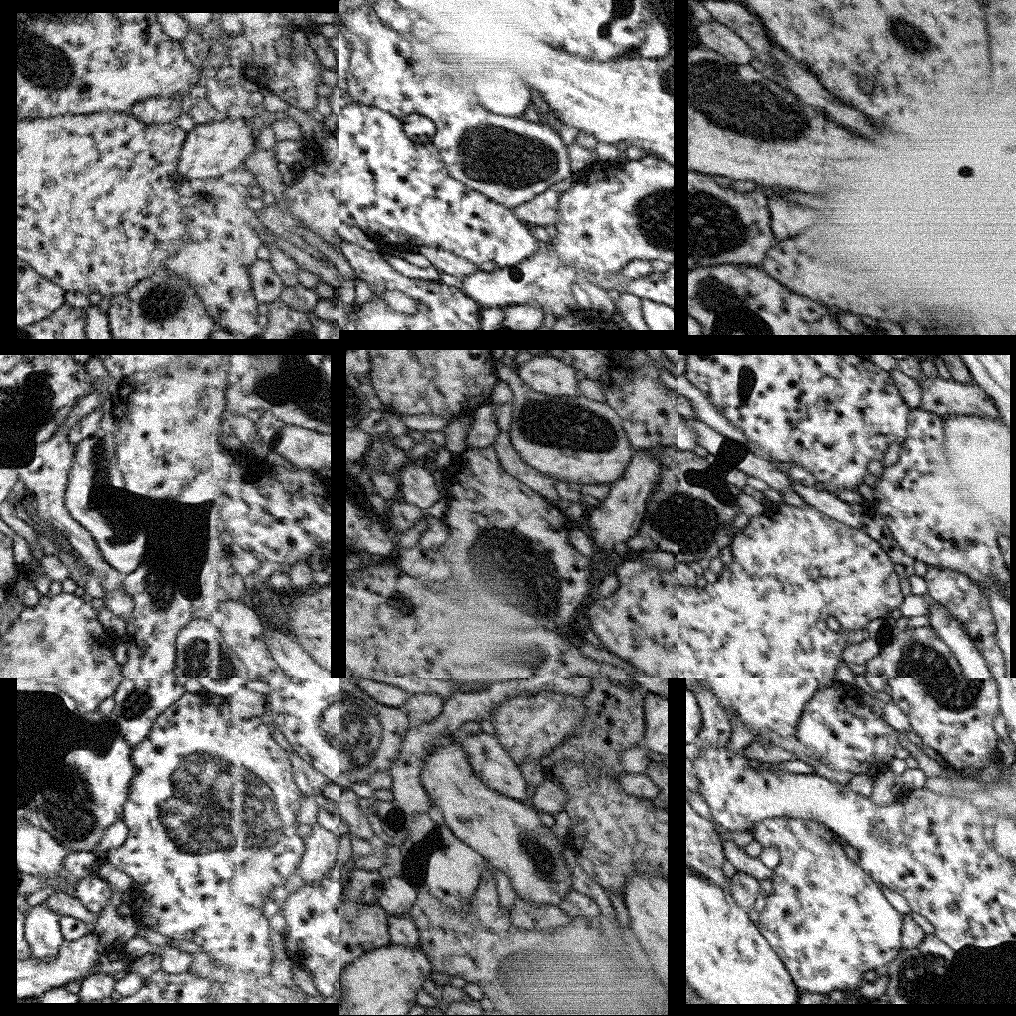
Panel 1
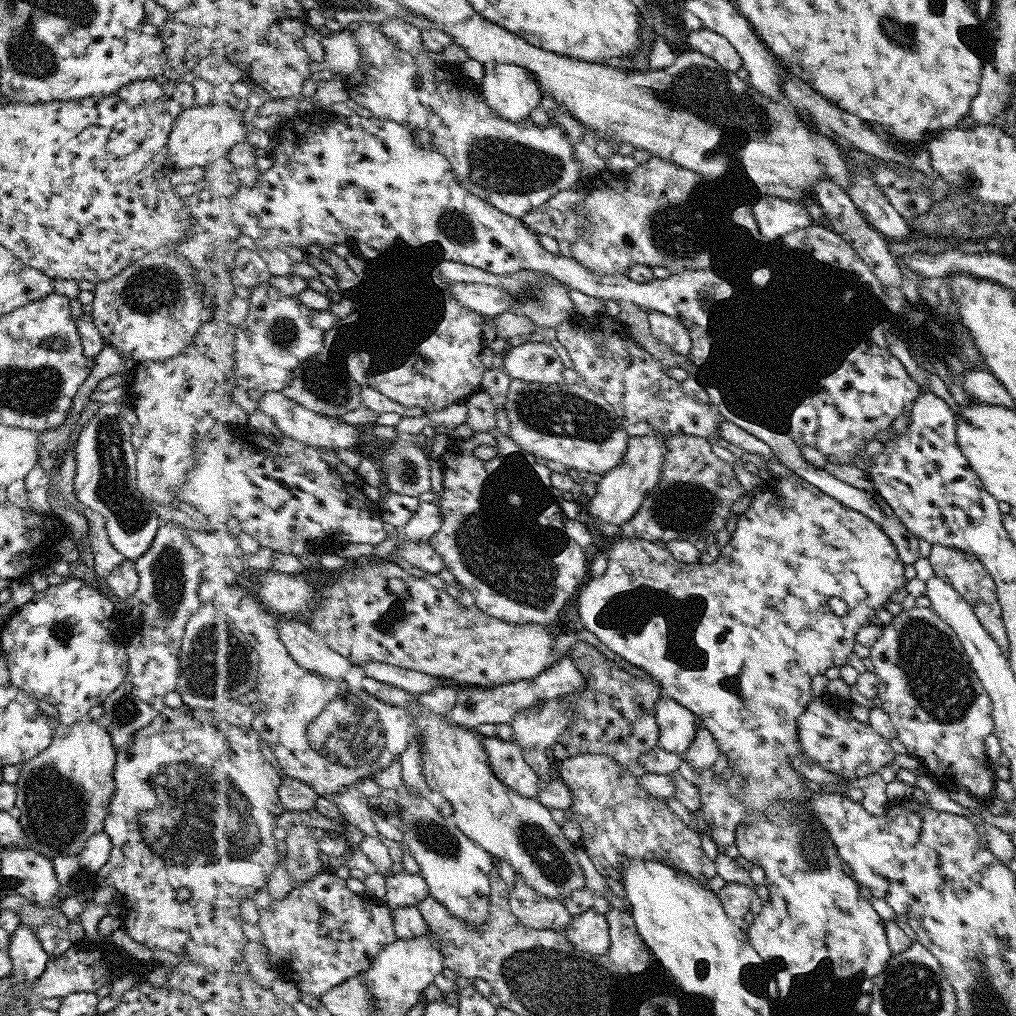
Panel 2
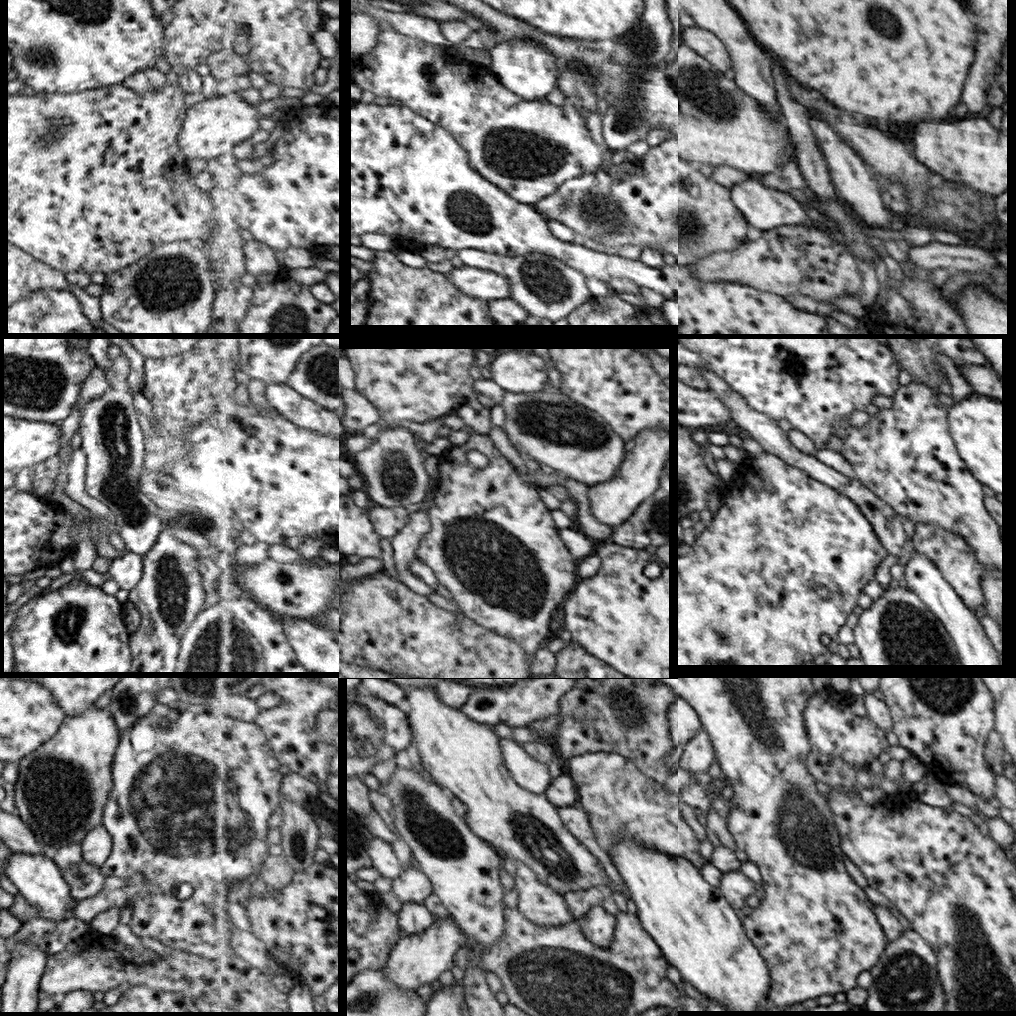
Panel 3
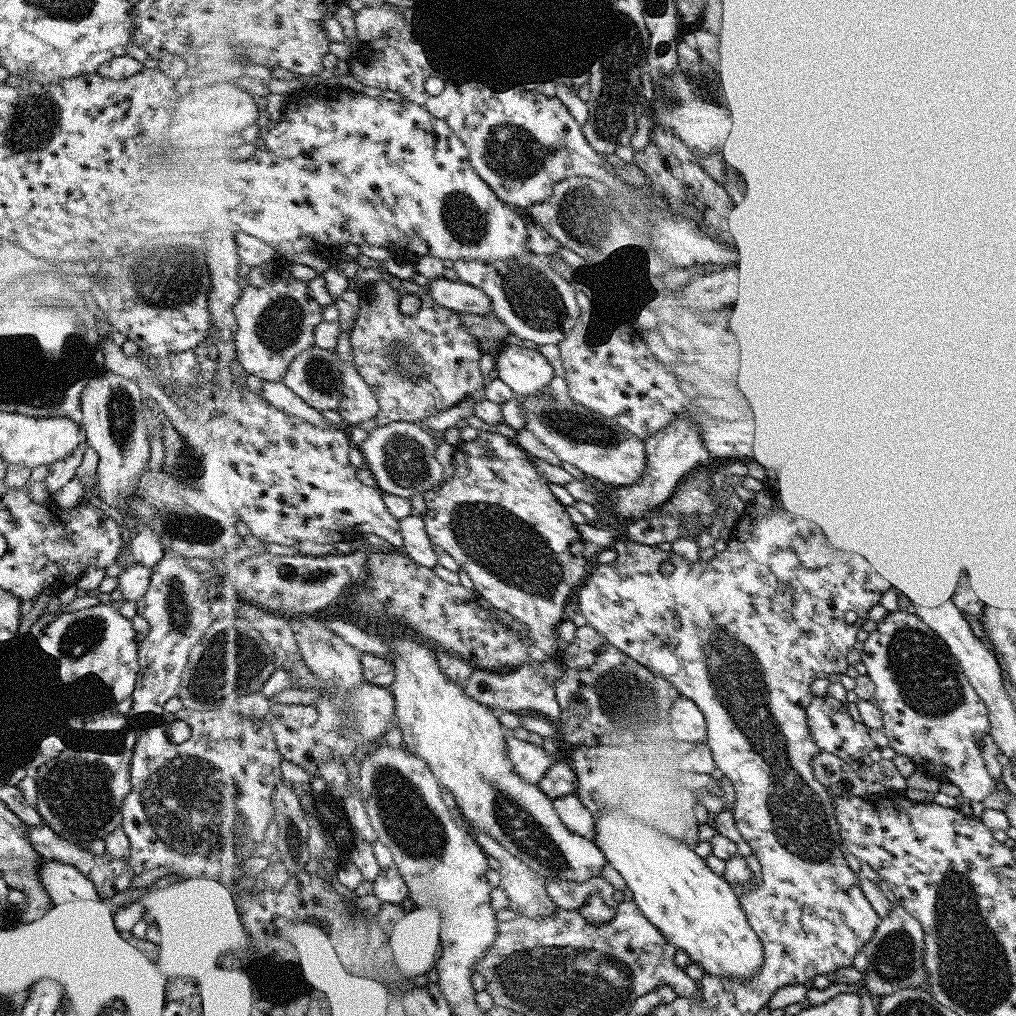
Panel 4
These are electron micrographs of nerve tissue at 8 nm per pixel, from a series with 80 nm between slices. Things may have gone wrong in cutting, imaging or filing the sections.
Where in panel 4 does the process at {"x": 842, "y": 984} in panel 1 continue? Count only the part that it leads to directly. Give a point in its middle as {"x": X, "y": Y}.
{"x": 742, "y": 637}

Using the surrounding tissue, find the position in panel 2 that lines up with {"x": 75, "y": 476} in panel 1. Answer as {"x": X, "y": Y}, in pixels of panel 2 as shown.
{"x": 83, "y": 460}

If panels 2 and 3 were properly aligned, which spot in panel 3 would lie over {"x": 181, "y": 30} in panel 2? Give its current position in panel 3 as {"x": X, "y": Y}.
{"x": 188, "y": 23}

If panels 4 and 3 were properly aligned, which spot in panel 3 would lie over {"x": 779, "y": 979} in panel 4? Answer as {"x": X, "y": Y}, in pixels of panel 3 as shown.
{"x": 778, "y": 994}

